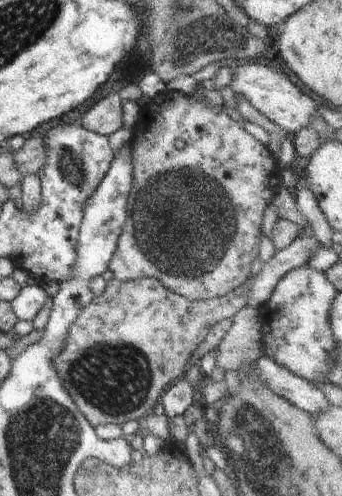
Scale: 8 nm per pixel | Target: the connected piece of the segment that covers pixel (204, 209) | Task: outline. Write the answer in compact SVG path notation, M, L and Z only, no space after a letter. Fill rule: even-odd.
M208 84L204 87L204 89L194 89L194 91L192 91L191 93L169 91L166 89L164 92L156 94L155 97L150 98L150 101L148 101L146 105L140 107L139 118L137 124L134 125L134 135L132 135L132 139L130 139L130 151L132 151L132 165L134 165L132 181L134 181L134 183L132 183L132 189L130 189L130 193L128 193L128 199L126 202L126 213L128 213L128 219L126 219L124 231L122 231L122 235L120 235L120 239L118 239L118 243L116 244L116 251L114 251L114 253L112 254L112 259L108 264L108 271L112 271L113 277L120 281L126 282L140 278L159 279L160 283L162 283L164 287L170 289L170 291L173 291L174 293L177 293L178 295L181 295L182 297L185 297L186 299L192 301L214 299L216 297L226 295L231 291L236 291L238 287L244 285L244 282L246 280L250 279L250 275L252 275L250 269L251 263L252 261L254 261L254 259L256 259L256 257L259 256L260 239L262 239L263 235L262 217L264 215L264 211L266 211L266 207L268 207L268 205L272 203L281 185L281 171L278 167L278 163L276 163L274 154L272 154L268 147L265 147L262 142L260 142L258 139L252 136L252 134L246 131L240 123L232 120L230 116L226 114L226 108L224 105L216 107L214 107L214 105L208 105L208 103L204 101L204 95L202 95L203 91L205 91L207 87Z

